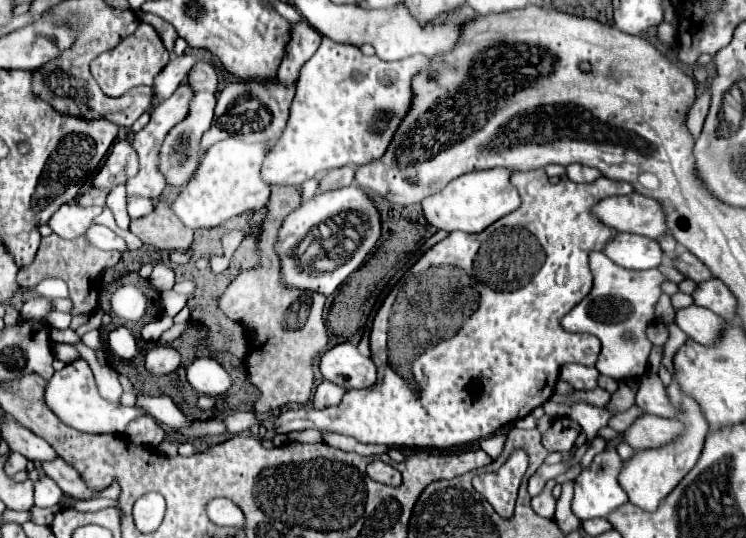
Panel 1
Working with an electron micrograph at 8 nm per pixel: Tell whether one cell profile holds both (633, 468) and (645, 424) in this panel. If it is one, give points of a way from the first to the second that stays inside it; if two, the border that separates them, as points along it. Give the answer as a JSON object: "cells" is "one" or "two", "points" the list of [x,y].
{"cells":"two","points":[[635,450],[661,447],[666,443],[676,440],[683,431],[682,422],[679,420]]}

